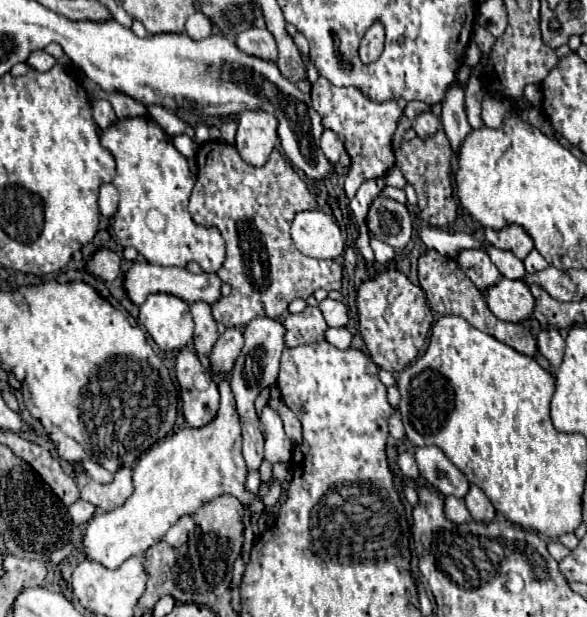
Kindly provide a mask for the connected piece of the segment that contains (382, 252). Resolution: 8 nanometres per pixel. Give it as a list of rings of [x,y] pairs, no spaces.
[[[372,239],[370,241],[370,245],[372,245],[372,249],[374,249],[374,255],[376,255],[376,261],[380,263],[380,267],[388,267],[388,263],[394,259],[394,249],[390,247],[390,245],[386,245],[386,243],[382,243],[382,241],[376,241],[376,239]]]

